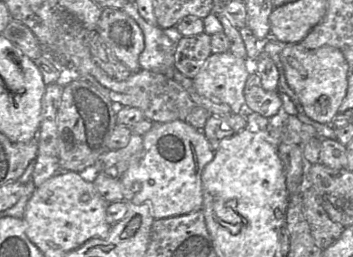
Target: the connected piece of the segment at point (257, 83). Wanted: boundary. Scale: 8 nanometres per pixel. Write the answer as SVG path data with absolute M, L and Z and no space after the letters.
M257 72L249 74L244 87L244 97L245 103L251 111L266 118L276 115L282 108L279 92L265 90Z

